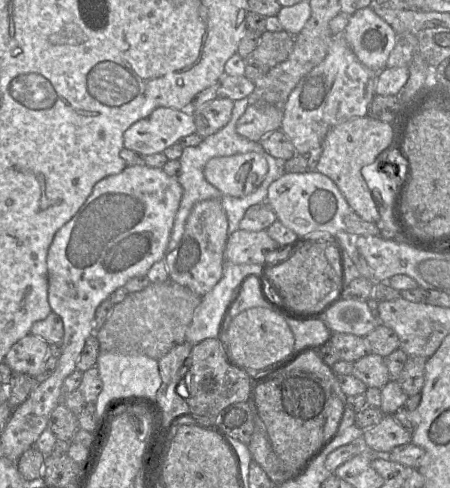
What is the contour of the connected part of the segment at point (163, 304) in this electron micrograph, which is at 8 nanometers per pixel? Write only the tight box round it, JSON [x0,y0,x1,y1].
[94,279,202,360]

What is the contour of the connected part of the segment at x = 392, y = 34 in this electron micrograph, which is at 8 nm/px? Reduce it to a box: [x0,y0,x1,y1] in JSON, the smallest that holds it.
[343,7,397,71]

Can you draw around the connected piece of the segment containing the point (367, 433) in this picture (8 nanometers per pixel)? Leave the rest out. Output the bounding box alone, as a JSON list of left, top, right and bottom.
[360,415,412,454]

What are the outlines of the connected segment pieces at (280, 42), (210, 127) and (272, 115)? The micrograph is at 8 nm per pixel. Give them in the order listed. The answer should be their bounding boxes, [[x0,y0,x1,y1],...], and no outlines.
[[245,31,294,81],[193,98,234,138],[236,105,283,142]]

